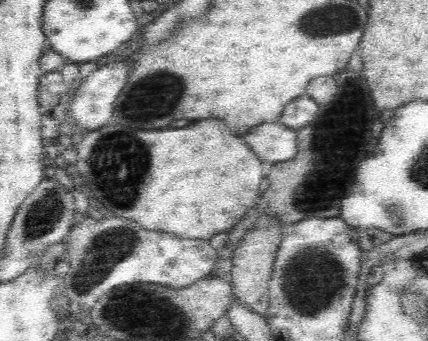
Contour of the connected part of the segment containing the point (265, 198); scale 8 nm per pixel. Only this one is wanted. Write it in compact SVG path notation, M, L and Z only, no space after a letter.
M348 66L335 74L337 80L336 98L338 102L330 102L326 106L319 107L318 116L312 122L306 124L306 128L296 131L296 143L298 152L292 160L283 163L274 163L268 176L268 188L262 194L262 198L256 202L256 208L242 218L234 230L227 233L228 239L225 247L218 253L214 273L219 276L229 277L232 268L232 252L239 246L242 238L262 216L264 212L275 214L284 228L304 220L308 216L338 216L340 214L340 202L350 192L354 184L354 176L358 170L358 164L366 158L366 146L370 142L370 126L374 122L374 110L372 100L360 102L358 98L370 98L370 90L364 82L364 78Z

